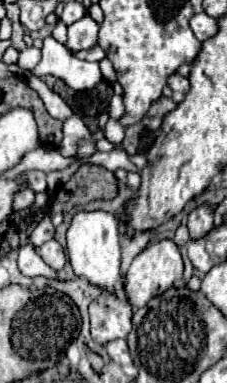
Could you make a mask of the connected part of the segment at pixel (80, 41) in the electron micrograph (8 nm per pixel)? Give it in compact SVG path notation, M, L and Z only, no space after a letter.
M83 17L83 19L75 21L73 25L69 25L67 49L71 53L91 49L97 43L97 31L99 31L99 25L91 17Z

